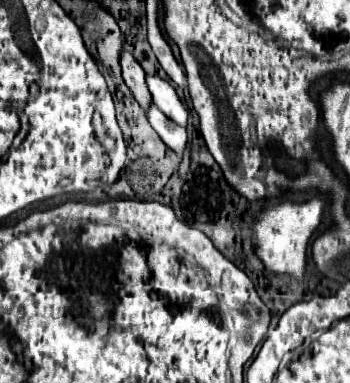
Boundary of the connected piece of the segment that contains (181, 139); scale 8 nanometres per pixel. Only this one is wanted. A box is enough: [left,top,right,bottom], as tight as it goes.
[148,103,188,157]

